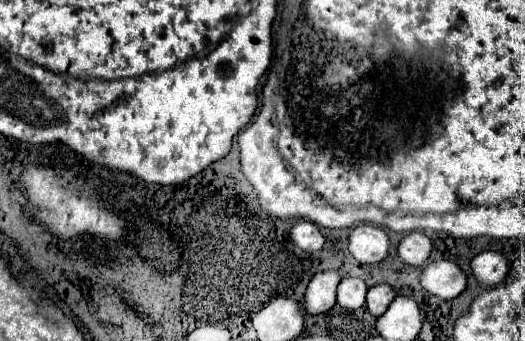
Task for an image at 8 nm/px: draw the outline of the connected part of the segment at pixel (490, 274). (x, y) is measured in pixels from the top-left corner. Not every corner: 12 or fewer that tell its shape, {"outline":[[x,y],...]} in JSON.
{"outline":[[493,250],[471,260],[471,272],[487,288],[499,286],[507,262]]}

